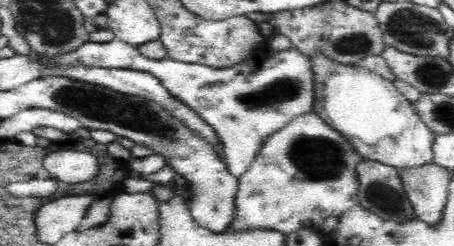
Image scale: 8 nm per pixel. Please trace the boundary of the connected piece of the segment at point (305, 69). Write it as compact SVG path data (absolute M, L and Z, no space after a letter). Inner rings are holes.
M116 39L109 43L90 41L74 54L50 59L36 55L49 65L88 65L109 69L131 70L158 79L164 90L205 121L218 136L227 171L242 176L254 163L268 137L286 127L292 119L313 113L314 74L310 57L296 49L273 53L264 45L248 64L216 70L198 63L184 63L172 58L150 59L136 47Z

